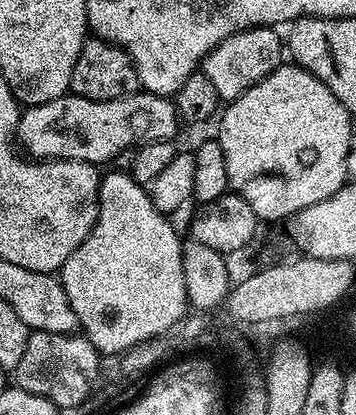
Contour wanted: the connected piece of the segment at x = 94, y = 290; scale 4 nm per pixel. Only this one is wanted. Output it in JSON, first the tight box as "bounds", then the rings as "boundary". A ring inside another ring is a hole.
{"bounds":[59,169,189,357],"boundary":[[[113,169],[110,175],[102,174],[96,205],[97,219],[93,222],[91,233],[83,245],[79,245],[79,249],[67,257],[61,266],[59,278],[85,338],[92,341],[102,356],[117,357],[156,335],[164,335],[185,318],[189,298],[183,281],[183,239],[169,224],[170,216],[155,209],[149,191],[136,183],[128,171]]]}

